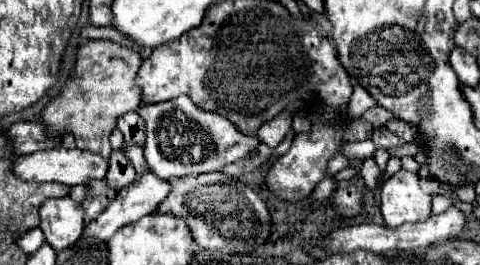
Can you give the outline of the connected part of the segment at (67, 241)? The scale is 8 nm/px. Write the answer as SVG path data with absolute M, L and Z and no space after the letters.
M69 197L61 199L45 199L41 209L41 229L45 233L47 243L55 249L67 249L73 245L83 233L83 209Z

